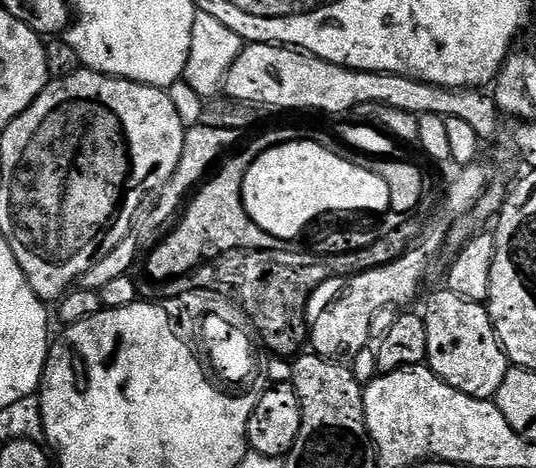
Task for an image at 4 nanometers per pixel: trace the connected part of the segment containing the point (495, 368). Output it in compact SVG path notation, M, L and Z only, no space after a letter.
M439 290L427 298L424 319L428 330L428 367L448 386L472 398L489 400L497 397L512 365L498 341L489 311L482 304Z

